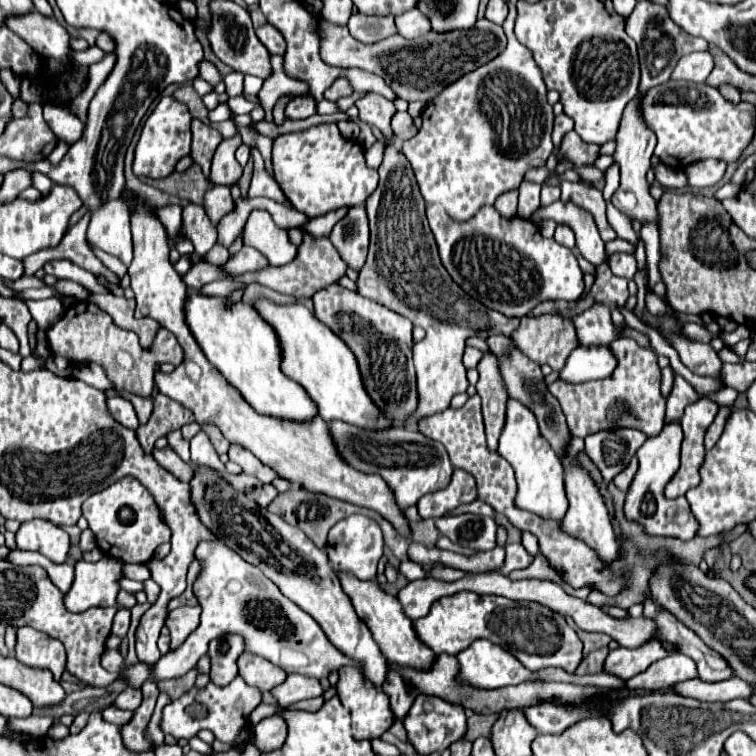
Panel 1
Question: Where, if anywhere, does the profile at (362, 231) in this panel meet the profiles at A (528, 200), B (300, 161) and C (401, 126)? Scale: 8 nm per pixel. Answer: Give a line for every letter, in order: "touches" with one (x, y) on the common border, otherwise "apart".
A: apart
B: touches (356, 205)
C: apart

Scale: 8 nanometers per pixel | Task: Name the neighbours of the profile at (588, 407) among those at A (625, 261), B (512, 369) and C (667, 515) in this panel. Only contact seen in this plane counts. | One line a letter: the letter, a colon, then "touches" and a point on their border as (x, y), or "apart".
A: apart
B: touches (560, 408)
C: touches (658, 433)

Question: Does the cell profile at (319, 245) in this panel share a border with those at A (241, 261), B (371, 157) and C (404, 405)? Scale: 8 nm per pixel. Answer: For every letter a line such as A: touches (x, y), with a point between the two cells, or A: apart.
A: touches (250, 271)
B: apart
C: touches (322, 288)

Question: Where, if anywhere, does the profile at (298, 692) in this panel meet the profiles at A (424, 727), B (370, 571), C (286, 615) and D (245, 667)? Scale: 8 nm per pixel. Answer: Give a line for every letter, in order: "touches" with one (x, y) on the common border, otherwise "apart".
A: apart
B: apart
C: touches (305, 675)
D: touches (280, 683)

